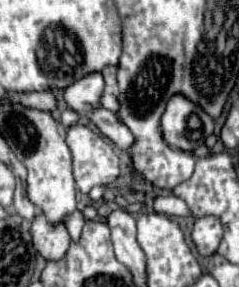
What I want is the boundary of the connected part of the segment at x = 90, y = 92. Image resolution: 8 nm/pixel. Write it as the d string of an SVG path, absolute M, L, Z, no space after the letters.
M88 74L80 82L74 82L64 90L66 104L78 114L92 114L100 108L100 98L104 92L104 78L102 74Z

